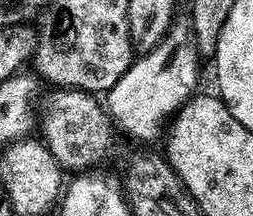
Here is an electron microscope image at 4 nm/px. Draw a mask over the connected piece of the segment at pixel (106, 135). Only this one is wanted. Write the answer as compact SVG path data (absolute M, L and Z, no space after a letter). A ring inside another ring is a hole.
M61 87L49 101L45 109L45 122L41 125L40 136L45 146L55 155L55 159L61 164L62 170L70 174L81 175L86 171L97 167L100 161L109 157L113 149L113 133L115 125L111 120L106 106L101 105L92 93L85 93L82 89Z

